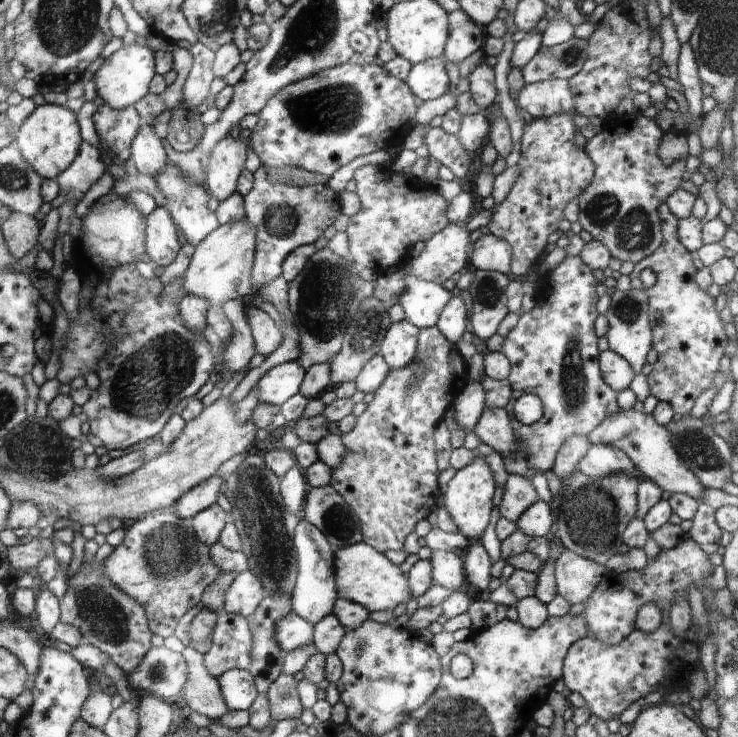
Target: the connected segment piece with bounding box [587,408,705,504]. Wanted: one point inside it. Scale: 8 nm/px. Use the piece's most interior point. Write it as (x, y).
(648, 445)

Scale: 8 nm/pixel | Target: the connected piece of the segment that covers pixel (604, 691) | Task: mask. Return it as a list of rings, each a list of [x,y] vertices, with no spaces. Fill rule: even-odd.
[[[662,624],[652,633],[635,630],[616,645],[604,645],[591,637],[578,640],[565,657],[561,680],[566,684],[566,689],[582,696],[598,720],[608,721],[608,718],[620,717],[628,704],[652,693],[662,682],[664,670],[668,668],[670,658],[674,658],[674,650],[680,644],[676,635],[670,624]]]

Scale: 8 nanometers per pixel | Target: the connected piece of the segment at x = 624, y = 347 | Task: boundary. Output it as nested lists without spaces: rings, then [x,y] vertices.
[[[630,289],[626,292],[616,291],[612,297],[612,305],[608,308],[607,318],[610,329],[605,337],[608,339],[609,350],[622,356],[633,369],[640,373],[647,364],[647,355],[653,347],[652,326],[649,324],[648,298],[643,291]]]

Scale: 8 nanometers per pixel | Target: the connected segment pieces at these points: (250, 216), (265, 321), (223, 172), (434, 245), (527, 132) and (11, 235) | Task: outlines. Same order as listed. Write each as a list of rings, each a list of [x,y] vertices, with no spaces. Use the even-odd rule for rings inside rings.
[[[261,165],[253,173],[253,188],[244,197],[245,216],[258,232],[258,264],[253,264],[252,296],[281,276],[286,256],[303,245],[314,244],[324,230],[340,216],[340,202],[327,185],[294,187],[269,180],[269,170]]]
[[[251,299],[246,300],[246,312],[249,325],[252,326],[257,354],[268,357],[280,347],[282,334],[276,322],[266,312],[262,312],[250,302]]]
[[[232,136],[220,140],[209,157],[207,186],[212,196],[219,201],[227,200],[236,194],[240,174],[245,169],[249,146],[246,142],[233,139]]]
[[[449,223],[441,232],[426,241],[418,258],[409,259],[411,272],[421,280],[441,285],[468,265],[468,230]]]
[[[559,115],[552,118],[534,119],[524,126],[521,159],[518,162],[520,175],[503,202],[494,203],[491,220],[486,224],[490,233],[503,239],[511,247],[511,276],[526,276],[528,268],[540,258],[548,236],[558,228],[562,220],[564,204],[582,192],[593,181],[593,160],[584,149],[574,142],[578,129],[574,126],[575,115]]]
[[[14,211],[1,228],[16,258],[24,258],[40,246],[43,229],[33,215]]]

